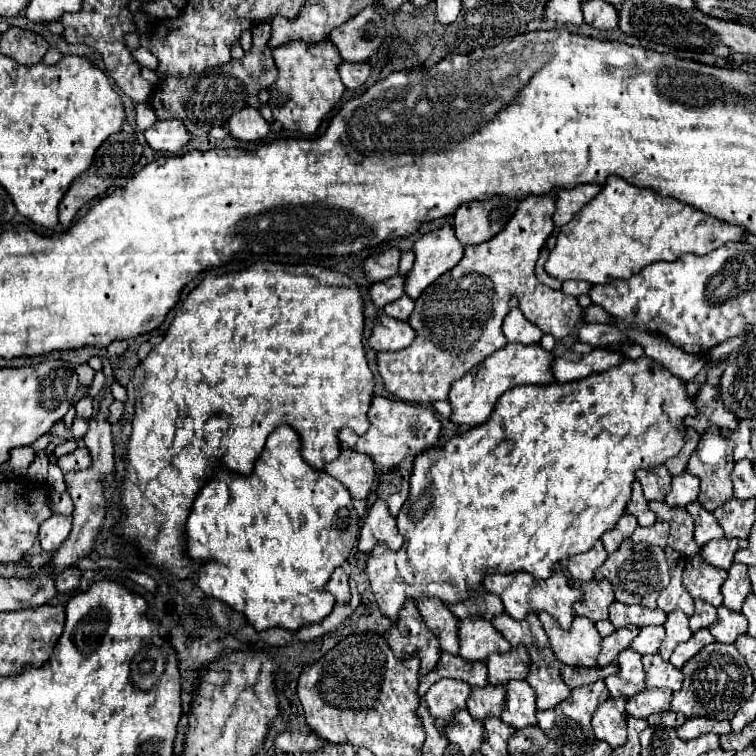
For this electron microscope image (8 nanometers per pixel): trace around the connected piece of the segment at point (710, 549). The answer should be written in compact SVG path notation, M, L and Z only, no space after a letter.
M720 538L720 540L710 540L710 544L702 546L702 560L708 562L710 566L728 570L732 564L734 554L744 548L748 542L746 540L728 540L728 538Z

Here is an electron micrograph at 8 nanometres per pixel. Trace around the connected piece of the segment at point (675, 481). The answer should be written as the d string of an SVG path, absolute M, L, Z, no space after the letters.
M684 472L672 478L672 488L666 494L664 502L668 506L686 506L698 498L698 490L700 490L700 480L690 472Z

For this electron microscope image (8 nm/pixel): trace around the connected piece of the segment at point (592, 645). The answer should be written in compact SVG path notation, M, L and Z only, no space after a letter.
M538 612L538 618L550 638L550 648L562 664L570 666L596 666L596 658L600 654L602 636L598 634L594 622L588 618L576 616L570 630L562 630L554 618L546 612Z

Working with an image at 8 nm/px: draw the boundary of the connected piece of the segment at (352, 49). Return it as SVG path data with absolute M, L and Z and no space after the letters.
M364 8L334 28L330 40L338 46L346 62L368 62L386 40L386 22L374 8Z

